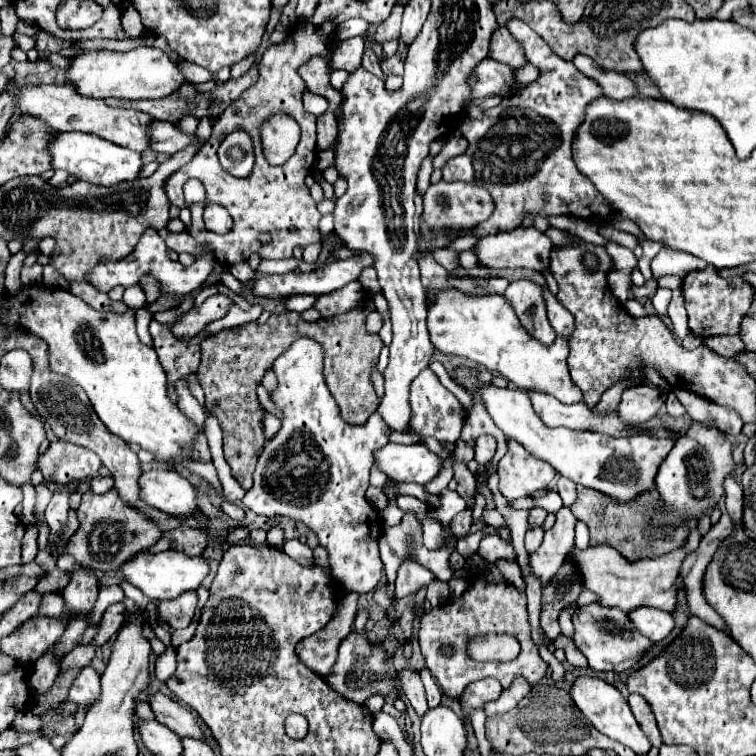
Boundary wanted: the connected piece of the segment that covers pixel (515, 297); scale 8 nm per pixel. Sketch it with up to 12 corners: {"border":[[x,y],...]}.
{"border":[[509,283],[505,299],[525,331],[551,345],[555,331],[547,319],[541,287]]}

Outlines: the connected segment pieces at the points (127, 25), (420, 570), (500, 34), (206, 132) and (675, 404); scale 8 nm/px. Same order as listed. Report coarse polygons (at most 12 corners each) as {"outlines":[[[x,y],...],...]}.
{"outlines":[[[124,4],[122,25],[130,38],[144,30],[138,11]],[[405,561],[397,573],[395,597],[415,594],[435,581],[429,569]],[[505,27],[493,33],[489,57],[511,67],[527,63]],[[205,117],[199,121],[195,133],[201,141],[211,137],[213,117]],[[673,392],[665,401],[667,413],[674,417],[686,414]]]}

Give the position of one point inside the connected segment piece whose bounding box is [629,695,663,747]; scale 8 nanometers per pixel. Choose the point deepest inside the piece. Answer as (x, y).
(640, 707)

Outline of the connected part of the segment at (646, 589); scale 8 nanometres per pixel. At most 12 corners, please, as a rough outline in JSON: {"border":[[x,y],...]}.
{"border":[[609,545],[567,561],[599,605],[675,609],[681,561],[699,545],[627,561]]}

